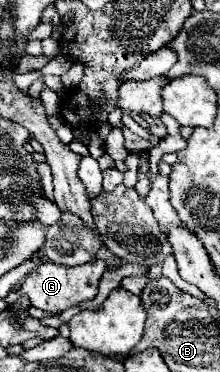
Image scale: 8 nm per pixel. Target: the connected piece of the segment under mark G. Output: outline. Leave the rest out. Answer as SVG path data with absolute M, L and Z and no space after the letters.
M92 260L88 264L82 266L74 266L74 268L64 268L52 262L44 262L38 264L26 278L26 282L22 284L22 292L30 298L32 306L40 306L46 312L64 312L66 308L72 306L80 306L82 302L94 300L98 294L98 282L104 274L106 266L102 264L102 260Z

